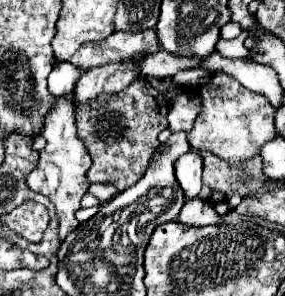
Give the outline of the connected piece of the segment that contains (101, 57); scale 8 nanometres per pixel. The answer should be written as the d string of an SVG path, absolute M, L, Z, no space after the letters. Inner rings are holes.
M153 30L113 32L109 38L81 44L81 48L69 58L69 62L81 70L89 70L97 64L107 64L109 60L153 54L157 50L159 50L159 42Z

